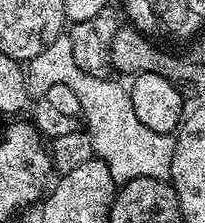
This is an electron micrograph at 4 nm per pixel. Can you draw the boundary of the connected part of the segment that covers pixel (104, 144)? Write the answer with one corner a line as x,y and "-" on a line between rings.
65,32
26,64
24,83
31,101
41,101
55,84
65,84
73,89
78,96
82,118
86,120
85,127
91,136
93,155
110,168
110,174
118,184
132,179
169,179
176,147
175,137
153,132
142,124
142,120
135,115
131,91
110,79
108,76
90,76
82,71
74,58
70,36

